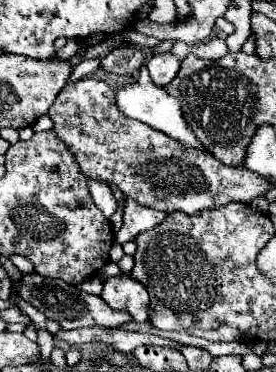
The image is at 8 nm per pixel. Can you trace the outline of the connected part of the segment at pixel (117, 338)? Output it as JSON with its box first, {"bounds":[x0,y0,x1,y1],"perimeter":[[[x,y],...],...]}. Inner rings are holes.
{"bounds":[54,327,182,353],"perimeter":[[[92,327],[92,329],[78,329],[78,331],[60,331],[54,335],[56,341],[64,341],[68,345],[80,345],[88,341],[110,345],[122,353],[132,353],[138,345],[162,345],[162,347],[174,347],[182,349],[182,343],[158,337],[152,333],[138,333],[138,331],[126,331],[126,329],[106,329],[106,327]]]}

